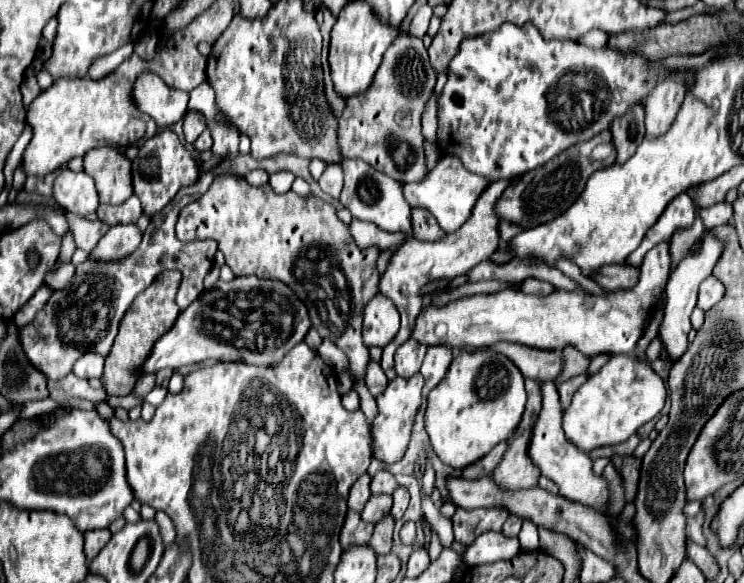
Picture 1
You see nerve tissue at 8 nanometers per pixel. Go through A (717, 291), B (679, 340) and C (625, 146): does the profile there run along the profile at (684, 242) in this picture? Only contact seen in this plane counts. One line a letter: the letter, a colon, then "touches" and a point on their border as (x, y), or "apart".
A: apart
B: touches (679, 260)
C: apart

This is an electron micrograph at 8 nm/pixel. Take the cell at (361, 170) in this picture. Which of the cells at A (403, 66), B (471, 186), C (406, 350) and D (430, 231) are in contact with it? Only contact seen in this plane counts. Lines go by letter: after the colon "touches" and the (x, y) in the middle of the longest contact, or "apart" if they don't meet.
A: touches (375, 169)
B: touches (405, 198)
C: apart
D: touches (411, 222)

